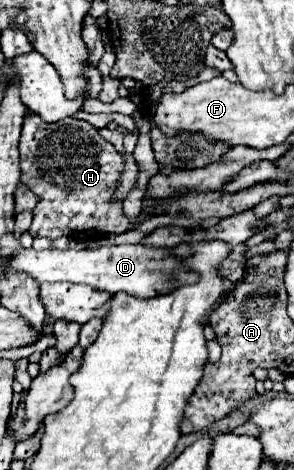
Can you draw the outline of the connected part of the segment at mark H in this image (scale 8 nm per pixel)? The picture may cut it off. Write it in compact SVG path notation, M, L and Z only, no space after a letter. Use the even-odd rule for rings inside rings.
M30 112L24 118L20 136L20 166L22 184L38 196L32 212L34 220L28 230L34 238L46 236L56 240L70 236L76 240L96 240L112 232L126 232L138 224L130 224L122 212L122 204L112 202L124 160L114 146L100 136L98 128L86 120L48 124Z

